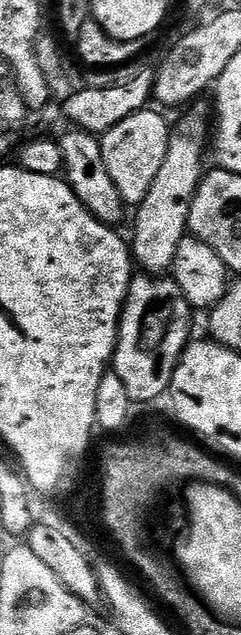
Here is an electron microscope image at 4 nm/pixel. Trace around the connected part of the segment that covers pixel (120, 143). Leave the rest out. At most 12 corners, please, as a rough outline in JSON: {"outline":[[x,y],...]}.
{"outline":[[153,110],[100,136],[125,205],[138,206],[166,158],[170,124]]}

